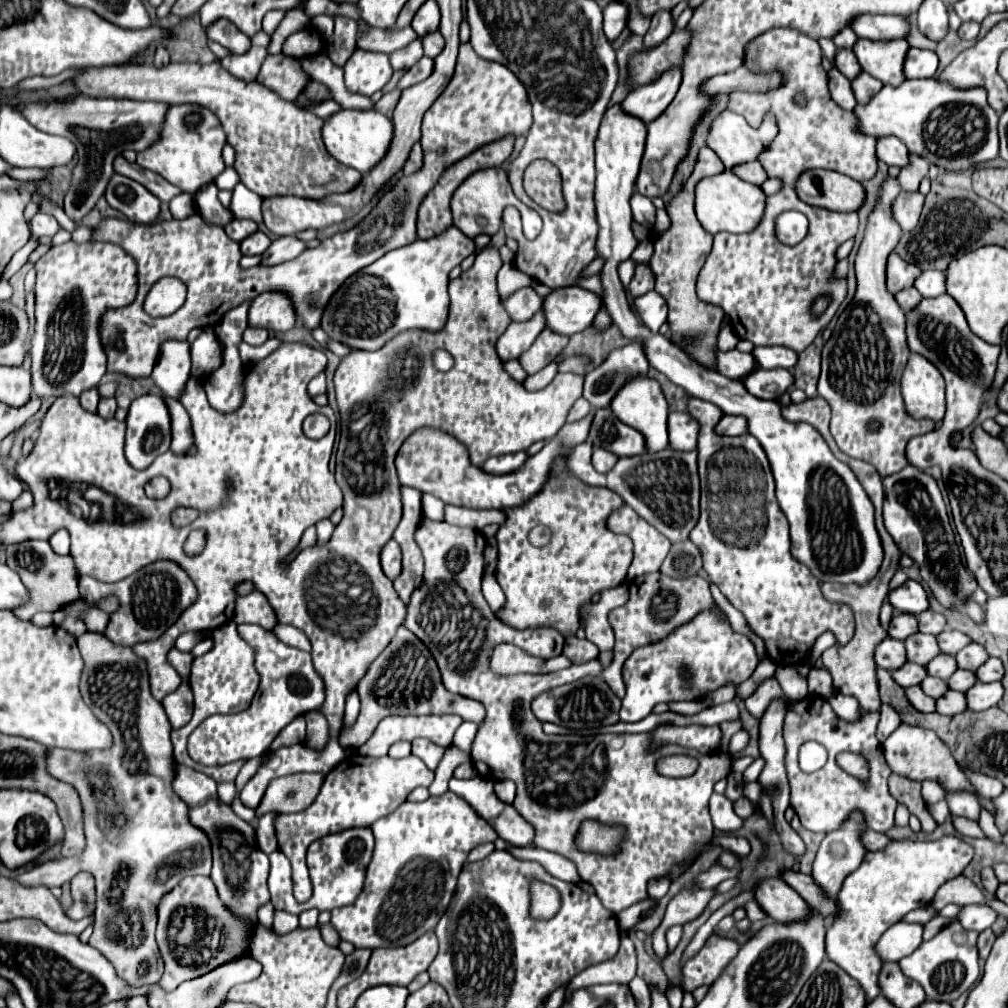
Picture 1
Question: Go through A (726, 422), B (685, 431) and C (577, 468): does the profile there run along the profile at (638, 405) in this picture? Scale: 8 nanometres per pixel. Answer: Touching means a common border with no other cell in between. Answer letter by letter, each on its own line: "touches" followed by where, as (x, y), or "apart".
A: apart
B: touches (667, 430)
C: touches (657, 451)

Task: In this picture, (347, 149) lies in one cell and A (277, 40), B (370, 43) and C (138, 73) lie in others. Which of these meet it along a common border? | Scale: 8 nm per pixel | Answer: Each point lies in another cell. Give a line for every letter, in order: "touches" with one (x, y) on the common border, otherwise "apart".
A: apart
B: apart
C: touches (333, 156)

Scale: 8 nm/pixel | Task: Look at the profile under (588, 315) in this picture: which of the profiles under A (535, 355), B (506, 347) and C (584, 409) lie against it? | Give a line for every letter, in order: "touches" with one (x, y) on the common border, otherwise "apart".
A: touches (555, 332)
B: touches (543, 316)
C: apart

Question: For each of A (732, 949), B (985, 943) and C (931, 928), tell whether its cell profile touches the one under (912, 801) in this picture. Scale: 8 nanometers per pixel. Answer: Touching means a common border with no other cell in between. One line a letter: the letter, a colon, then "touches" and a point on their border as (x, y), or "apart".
A: apart
B: apart
C: apart

